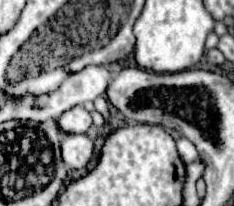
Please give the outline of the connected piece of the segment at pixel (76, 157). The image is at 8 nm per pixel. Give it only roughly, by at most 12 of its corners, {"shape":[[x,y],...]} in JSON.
{"shape":[[65,135],[61,157],[71,169],[85,169],[93,157],[87,135]]}

